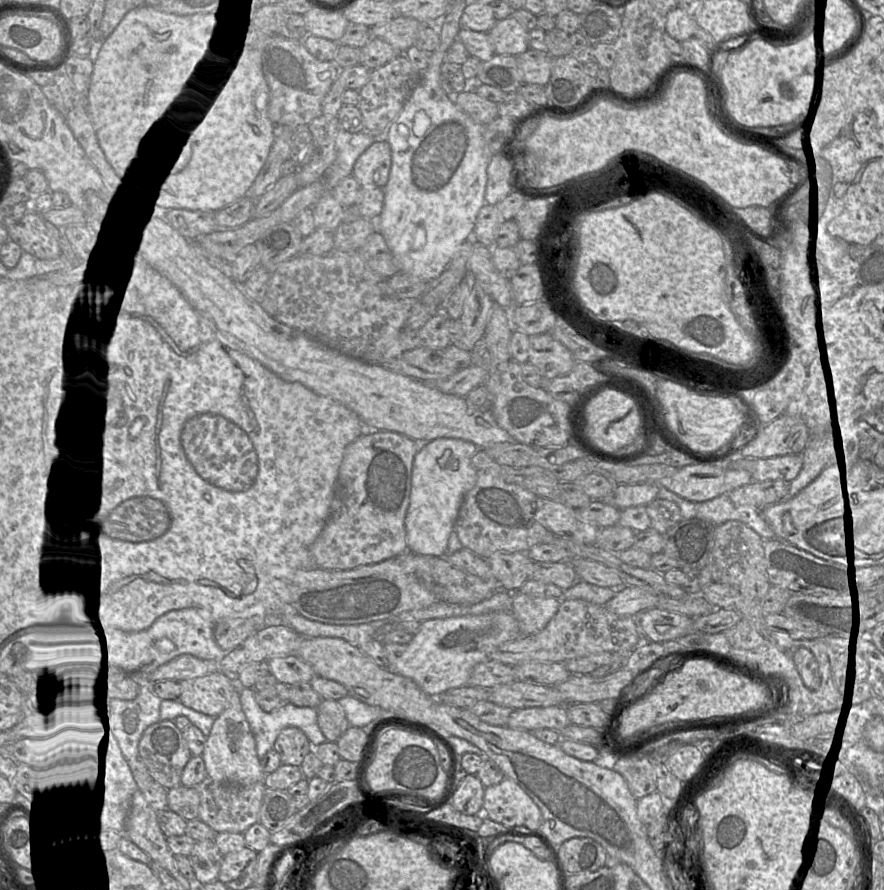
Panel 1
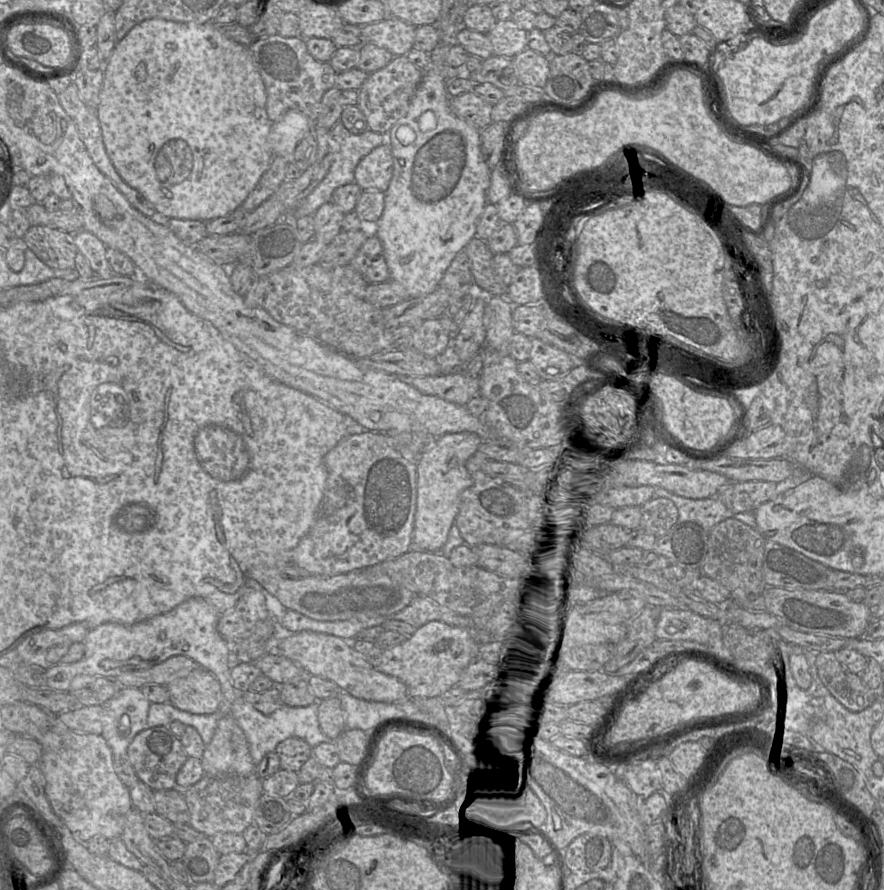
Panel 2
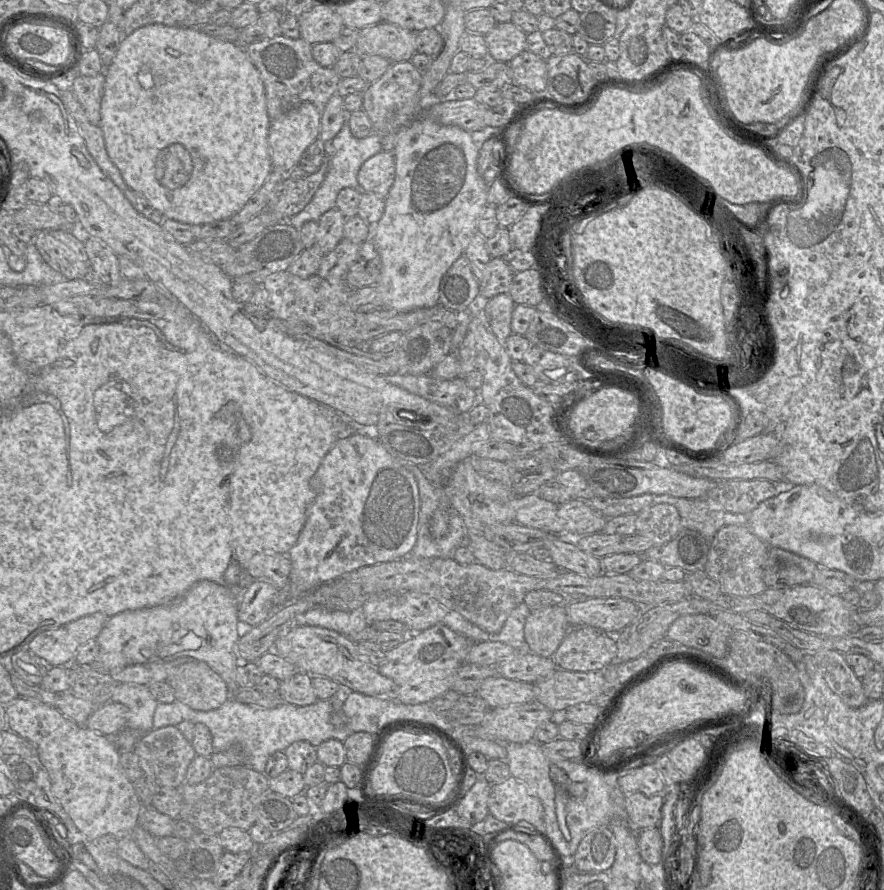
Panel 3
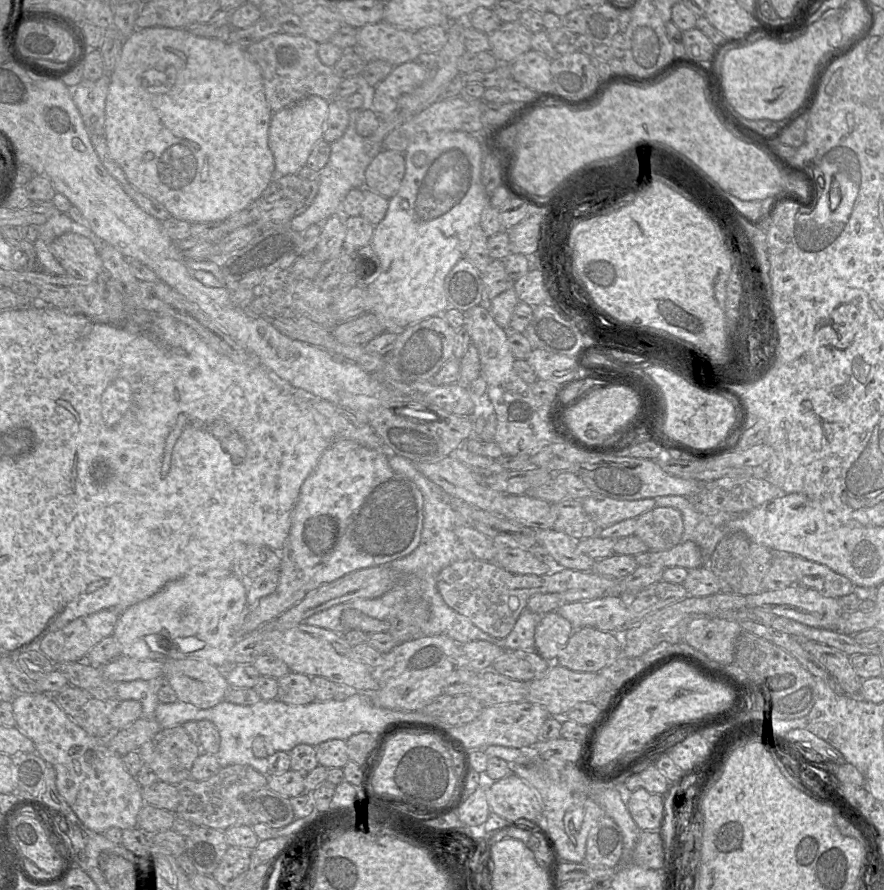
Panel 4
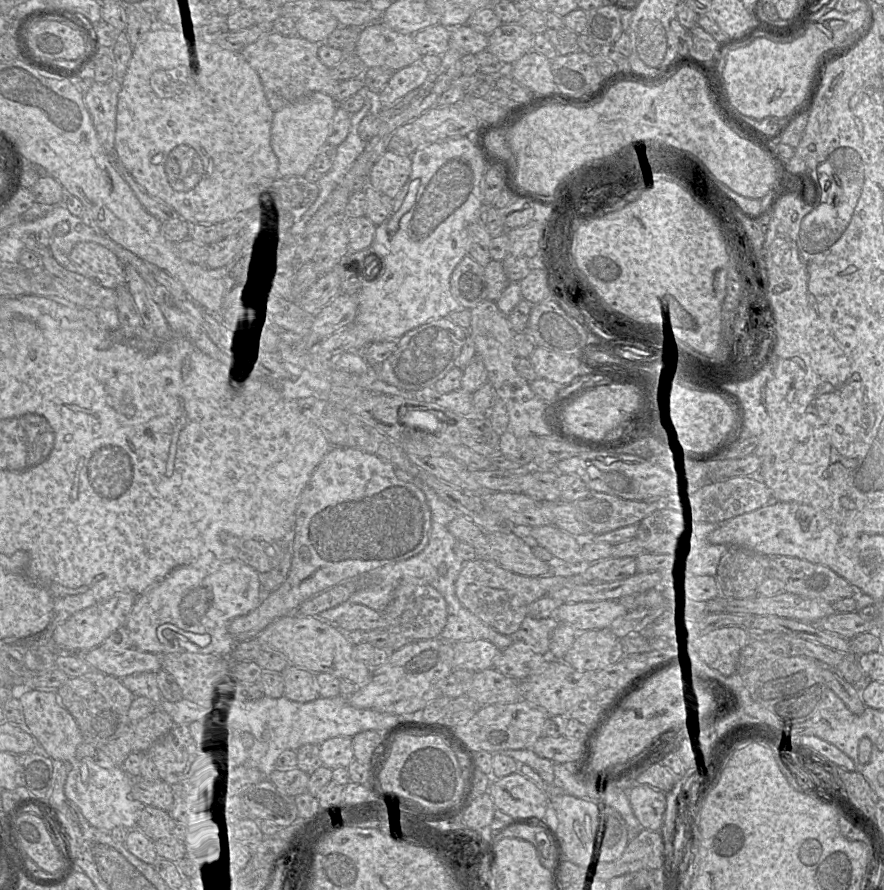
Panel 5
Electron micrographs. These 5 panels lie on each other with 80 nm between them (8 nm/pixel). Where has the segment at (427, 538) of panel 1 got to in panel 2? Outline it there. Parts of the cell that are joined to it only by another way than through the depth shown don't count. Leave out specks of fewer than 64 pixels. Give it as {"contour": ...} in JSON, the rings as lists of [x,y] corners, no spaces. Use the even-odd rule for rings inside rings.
{"contour":[[[473,432],[444,434],[419,457],[413,548],[427,552],[440,552],[445,545],[458,515],[461,494],[473,485],[466,462],[478,451],[482,442],[481,437]]]}

